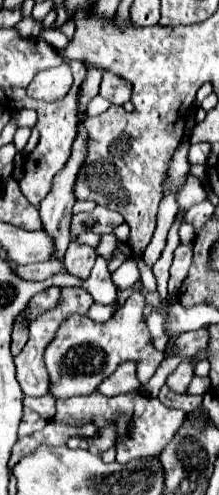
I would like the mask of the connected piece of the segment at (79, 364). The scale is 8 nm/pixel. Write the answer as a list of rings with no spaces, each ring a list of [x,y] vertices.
[[[133,291],[131,297],[127,297],[127,301],[117,309],[117,313],[105,323],[95,323],[93,319],[83,315],[69,317],[67,323],[59,329],[57,339],[49,345],[51,393],[55,397],[91,395],[97,385],[105,377],[109,377],[123,361],[137,363],[137,379],[145,385],[153,377],[165,355],[153,347],[143,311],[145,295],[143,291]]]

